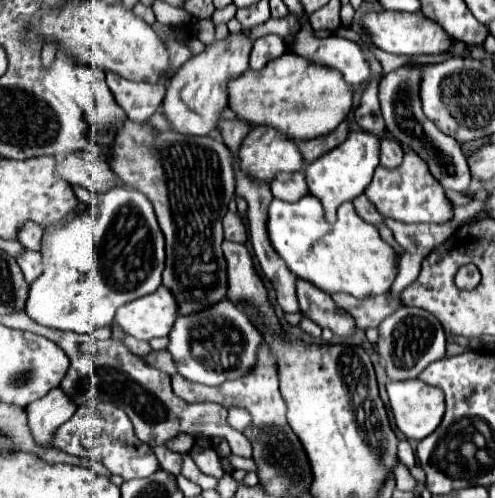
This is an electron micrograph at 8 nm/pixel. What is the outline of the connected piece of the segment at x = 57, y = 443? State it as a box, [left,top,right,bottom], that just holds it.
[51,398,159,480]

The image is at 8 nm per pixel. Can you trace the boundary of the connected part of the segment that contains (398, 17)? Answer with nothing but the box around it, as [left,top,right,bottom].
[363,10,453,56]

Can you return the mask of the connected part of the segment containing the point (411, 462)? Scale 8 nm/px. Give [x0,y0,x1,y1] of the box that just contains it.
[399,440,417,468]

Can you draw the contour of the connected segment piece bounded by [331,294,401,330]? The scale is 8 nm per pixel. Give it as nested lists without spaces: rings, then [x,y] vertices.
[[[331,294],[331,298],[337,302],[339,308],[343,308],[345,312],[349,312],[355,320],[355,326],[365,330],[365,328],[377,328],[377,324],[381,324],[381,320],[385,316],[389,316],[389,312],[393,312],[393,308],[401,306],[399,298],[389,298],[389,294],[385,296],[375,296],[375,298],[363,298],[357,300],[349,294]]]

